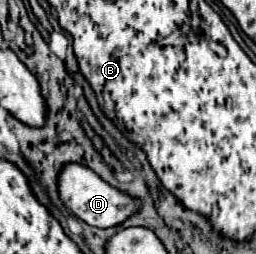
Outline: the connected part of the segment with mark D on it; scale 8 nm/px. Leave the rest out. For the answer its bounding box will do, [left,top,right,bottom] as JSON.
[59,165,141,229]

